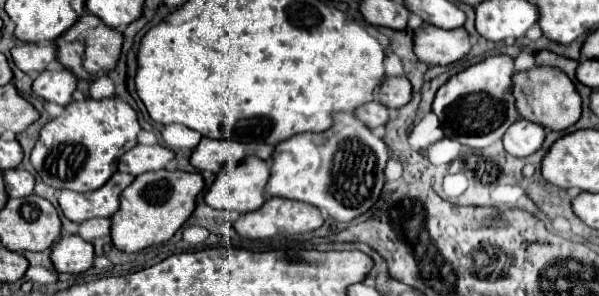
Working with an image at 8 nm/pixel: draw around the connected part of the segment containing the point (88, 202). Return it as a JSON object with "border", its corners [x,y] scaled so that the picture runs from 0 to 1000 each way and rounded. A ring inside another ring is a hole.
{"border":[[[194,581],[187,601],[164,642],[130,655],[120,642],[97,649],[97,689],[104,723],[120,750],[140,750],[150,736],[184,736],[187,716],[200,696],[200,655],[224,608],[220,588]]]}

